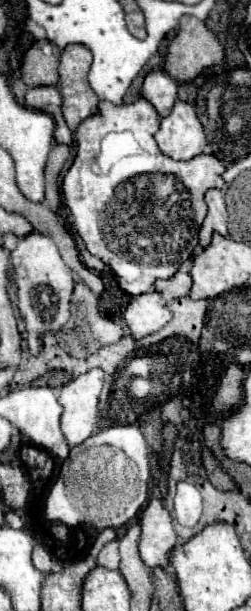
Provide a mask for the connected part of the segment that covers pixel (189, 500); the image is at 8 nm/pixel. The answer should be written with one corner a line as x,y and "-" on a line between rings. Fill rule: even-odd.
178,483
178,493
174,497
176,519
184,527
194,527
202,515
202,497
192,483

